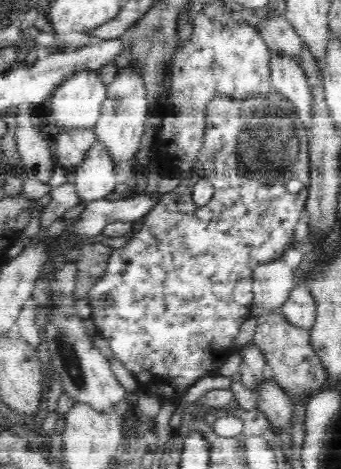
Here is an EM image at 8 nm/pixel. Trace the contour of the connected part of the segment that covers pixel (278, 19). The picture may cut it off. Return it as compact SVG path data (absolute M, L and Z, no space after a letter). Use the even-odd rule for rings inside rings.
M263 16L259 22L259 32L266 42L270 53L283 53L291 55L300 62L300 52L303 48L302 39L293 29L290 21L285 16L273 16L267 18Z

